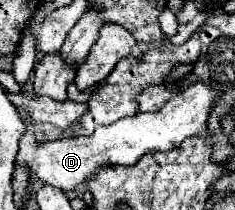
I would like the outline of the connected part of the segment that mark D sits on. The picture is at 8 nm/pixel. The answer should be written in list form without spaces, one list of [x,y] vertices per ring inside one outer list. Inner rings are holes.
[[[196,83],[192,89],[176,95],[156,113],[138,113],[136,117],[118,119],[112,125],[96,129],[90,137],[66,137],[40,143],[28,129],[20,139],[20,155],[16,157],[16,169],[26,169],[30,177],[40,181],[54,181],[54,187],[62,191],[74,191],[80,183],[96,175],[108,165],[132,165],[144,153],[168,151],[180,145],[190,135],[206,133],[206,121],[212,103],[218,99],[218,91],[206,83]]]

